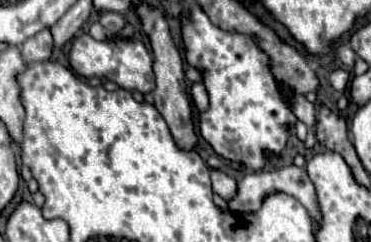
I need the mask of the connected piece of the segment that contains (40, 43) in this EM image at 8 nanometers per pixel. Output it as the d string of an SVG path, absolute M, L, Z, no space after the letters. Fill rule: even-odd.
M43 29L39 31L37 35L29 37L23 47L21 47L21 53L23 53L23 59L31 65L31 63L41 63L41 61L47 61L51 57L51 51L53 51L53 37L51 37L51 31L49 29Z

